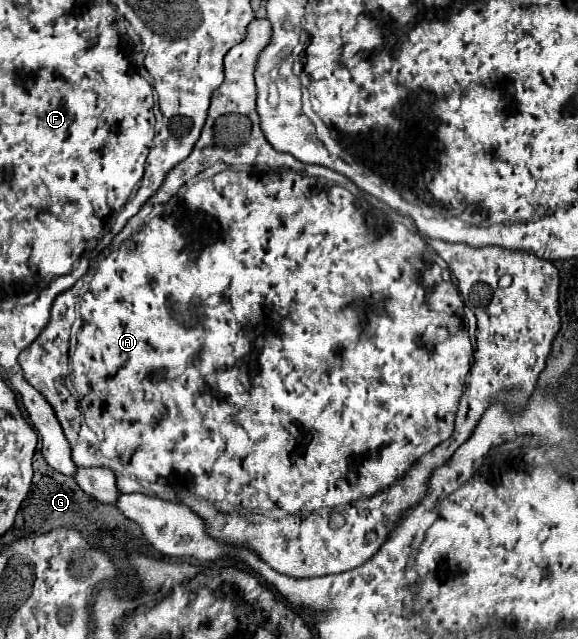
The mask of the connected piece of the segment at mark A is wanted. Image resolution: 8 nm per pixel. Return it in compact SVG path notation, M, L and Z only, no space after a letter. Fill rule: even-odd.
M255 19L255 21L253 21L253 23L249 23L249 31L247 31L247 33L245 33L245 39L243 39L243 41L241 41L241 43L237 43L237 45L235 45L235 47L231 47L231 49L229 49L229 53L227 53L227 55L225 55L225 81L223 81L223 85L221 85L221 87L219 87L219 89L217 89L217 91L215 91L215 93L213 93L213 97L211 97L211 107L209 107L209 117L207 117L207 123L205 123L205 127L203 127L203 131L201 131L201 137L199 137L199 141L197 141L197 143L195 143L195 147L193 147L193 151L191 151L191 155L189 155L189 157L187 157L187 159L185 159L185 161L181 161L181 163L179 163L179 165L177 165L177 167L173 167L173 171L169 171L169 175L167 175L167 177L165 177L165 181L163 181L163 185L161 185L161 189L159 189L159 191L157 191L157 195L153 195L153 205L157 205L157 203L159 203L159 205L161 205L161 207L141 207L141 211L139 211L139 213L137 213L137 215L135 215L135 217L133 217L133 219L131 219L131 221L129 221L129 223L127 223L127 225L125 225L125 227L123 227L123 231L121 231L121 233L119 233L119 235L117 235L117 237L115 237L115 239L113 239L113 243L111 243L111 247L107 247L107 249L105 249L105 251L111 251L111 253L109 253L109 255L105 255L105 259L103 259L103 253L99 253L99 257L97 257L97 259L95 259L95 261L92 261L92 262L91 262L91 266L90 266L90 269L89 269L89 271L88 271L88 272L87 272L87 274L86 274L86 275L84 275L84 276L83 276L83 277L82 277L82 278L83 278L83 280L84 280L84 283L81 283L81 281L79 281L79 283L77 283L77 285L75 285L75 287L73 287L73 289L69 289L69 291L65 291L65 293L61 293L61 295L59 295L59 301L57 301L57 299L55 299L55 301L53 301L53 307L51 307L51 321L49 321L49 323L47 323L47 327L45 327L45 329L43 329L43 331L41 331L41 335L39 335L39 337L37 337L37 339L35 339L35 343L33 343L33 345L29 345L29 347L27 347L27 349L25 349L25 351L23 351L23 353L21 353L21 355L19 355L19 365L21 365L21 369L23 369L23 377L25 377L25 379L27 379L27 383L31 383L31 385L33 385L33 387L35 387L35 389L37 389L37 391L39 391L39 393L41 393L41 395L43 395L43 397L45 397L45 393L47 393L47 391L55 391L55 395L61 395L61 401L59 401L59 403L65 403L65 401L67 401L67 405L65 405L65 407L77 407L77 409L79 409L79 411L77 411L77 419L79 419L79 414L81 414L81 415L80 415L80 417L81 417L81 424L80 424L80 430L79 430L79 434L78 434L78 441L79 441L79 443L83 443L83 450L86 450L86 451L93 451L93 449L95 449L95 451L97 451L97 455L99 455L99 459L97 459L97 463L93 463L93 467L105 467L105 468L108 468L108 469L111 469L111 470L113 470L113 471L114 471L114 472L115 472L115 473L114 473L114 474L115 474L115 476L116 476L116 480L117 480L117 481L116 481L116 484L117 484L117 489L119 489L119 491L121 491L121 493L143 493L143 494L146 494L146 495L153 495L153 496L155 496L155 497L163 497L163 500L167 500L167 501L179 501L179 503L185 503L185 505L189 505L189 507L191 507L191 509L193 509L193 511L195 511L195 513L197 513L197 515L199 515L199 517L201 517L201 519L203 519L203 521L205 521L205 529L207 529L207 533L209 533L209 535L211 535L211 537L213 537L213 539L217 539L217 541L221 541L221 543L231 543L231 545L243 545L243 547L247 547L247 549L251 549L251 551L255 551L255 553L257 553L257 555L259 555L259 557L261 557L261 559L263 559L263 561L265 561L265 563L267 563L267 565L271 565L271 567L273 567L273 569L275 569L275 571L277 571L277 563L289 563L289 567L297 567L297 563L309 563L309 567L349 567L349 569L355 569L355 567L359 567L359 565L363 565L363 563L365 563L365 561L367 561L367 559L371 559L371 557L369 557L369 555L371 555L371 547L377 547L377 545L379 545L379 547L381 547L381 545L383 545L383 543L385 543L385 539L387 539L387 535L389 535L389 531L391 531L391 529L393 529L393 527L395 527L395 523L397 523L397 519L399 519L399 515L401 515L401 513L403 513L403 511L405 511L405 509L409 509L409 507L413 507L413 505L415 505L415 503L417 503L417 501L421 501L421 499L423 499L423 495L425 495L425 491L427 491L427 481L429 481L429 477L431 477L431 473L433 473L433 469L435 469L435 467L439 467L439 465L443 465L443 463L447 463L447 459L449 459L449 457L451 457L451 455L453 455L453 453L455 453L455 449L457 449L457 447L459 447L459 445L461 445L461 443L465 443L465 441L467 441L467 439L469 439L469 437L471 437L471 433L473 433L473 429L475 429L475 427L477 427L477 423L479 423L479 419L481 419L481 415L483 415L483 413L485 413L485 409L487 409L487 407L489 407L489 405L491 405L491 403L493 403L493 399L497 399L497 401L503 401L503 403L505 403L505 405L507 405L507 407L511 407L511 409L513 409L513 411L515 411L515 409L517 409L517 407L521 407L521 403L525 403L525 401L527 401L527 399L529 399L529 395L531 395L531 391L533 391L533 389L535 389L535 385L537 385L537 377L539 377L539 373L541 373L541 371L543 371L543 369L545 369L545 359L547 359L547 355L549 355L549 351L551 351L551 343L553 343L553 339L555 339L555 335L557 335L557 331L559 331L559 329L561 329L561 317L559 317L559 301L557 301L557 299L559 299L559 281L561 281L561 279L559 279L559 271L557 271L557 267L555 267L555 265L553 265L553 263L551 263L551 261L545 261L545 259L539 259L539 257L535 257L535 255L531 255L531 253L515 253L515 251L507 251L507 249L501 249L501 247L471 247L471 245L465 245L465 243L445 243L445 241L435 241L435 239L431 239L431 241L429 241L429 245L431 245L431 247L433 247L433 249L435 249L435 251L437 251L437 253L439 253L439 255L441 255L441 257L443 257L443 259L445 259L445 263L447 263L447 265L449 265L449 269L451 269L451 273L453 273L453 275L455 275L455 279L457 279L457 287L459 287L459 293L461 293L461 299L463 299L463 301L461 301L461 299L459 299L459 293L457 293L457 287L455 287L455 285L453 285L453 281L451 281L451 273L449 273L449 269L441 269L441 267L439 267L439 265L437 265L437 263L433 263L433 261L431 261L431 255L429 255L429 249L427 249L427 243L425 243L425 241L423 241L423 237L421 237L421 235L417 235L417 233L413 233L413 231L409 231L409 229L407 229L407 227L405 227L405 225L403 225L403 223L401 223L401 221L391 221L391 217L387 217L387 215L385 215L385 213L383 213L383 211L377 211L377 209L373 209L373 207L381 207L381 205L375 205L375 203L371 203L371 201L369 201L369 199L367 199L367 197L365 197L365 195L361 195L361 193L357 193L357 195L359 195L359 197L361 197L361 199L363 199L363 201L365 201L365 203L369 203L369 207L365 207L365 205L363 205L363 201L361 201L361 199L359 199L359 197L357 197L357 195L353 195L353 193L351 193L351 191L355 191L355 185L353 185L353 183L351 183L351 181L349 181L349 179L347 179L347 177L343 177L343 175L339 175L339 173L335 173L335 171L331 171L331 169L325 169L325 167L319 167L319 165L305 165L305 167L307 167L307 169L309 169L309 167L311 167L311 171L307 171L307 173L309 173L309 175L307 175L307 173L301 173L301 171L295 171L295 169L287 169L287 167L289 167L289 161L293 161L293 157L291 157L291 155L287 155L287 153L279 153L279 151L275 151L275 149L273 149L273 147L271 147L271 145L269 145L269 141L267 141L267 139L265 139L265 135L263 135L263 131L261 131L261 127L259 127L259 115L257 115L257 111L255 111L255 97L257 97L257 91L255 91L255 81L253 81L253 71L255 71L255 63L257 63L257 55L259 55L259 53L261 53L261 49L263 49L263 47L265 47L265 45L267 45L267 43L269 43L269 39L271 39L271 23L269 23L269 21L267 21L267 19ZM315 169L325 169L325 171L327 171L327 173L331 173L331 175L337 175L337 177L341 177L341 179L333 179L333 181L335 181L335 183L341 183L341 185L345 185L345 187L347 187L347 189L349 189L349 191L347 191L347 189L345 189L345 187L341 187L341 185L335 185L335 183L325 183L325 181L323 181L323 179L319 179L319 177L311 177L311 175L313 175L313 171L315 171ZM503 275L511 275L511 277L513 277L513 283L511 283L511 285L509 285L509 289L501 289L501 287L499 287L499 279L501 279L501 277L503 277ZM369 298L373 298L373 299L375 299L375 300L377 300L377 299L381 299L381 307L371 307L371 305L369 305ZM463 303L465 303L465 305L467 305L467 307L469 307L469 309L471 309L471 311L473 311L473 313L475 313L475 317L477 317L477 349L475 349L475 353L473 353L473 347L471 347L471 341L469 341L469 335L467 335L467 327L465 327L465 323L467 323L467 321L465 321L465 315L463 315ZM467 373L469 373L469 379L467 379L467 387L469 387L469 395L467 395L467 401L469 401L469 405L467 405L467 409L465 409L465 411L463 411L463 405L461 405L461 409L459 409L459 411L457 411L457 407L459 407L459 399L461 399L461 395L463 395L463 389L465 389L465 375L467 375ZM307 485L311 485L311 487L313 487L313 491L311 491L311 495L309 495L309 491L307 491ZM335 505L345 505L345 507L341 507L341 513L343 513L343 517L345 517L345 525L343 525L343 527L337 527L337 529L335 529L335 527L331 527L331 525L329 525L329 515L331 515L331 511L317 511L317 509L319 509L319 507L335 507Z

